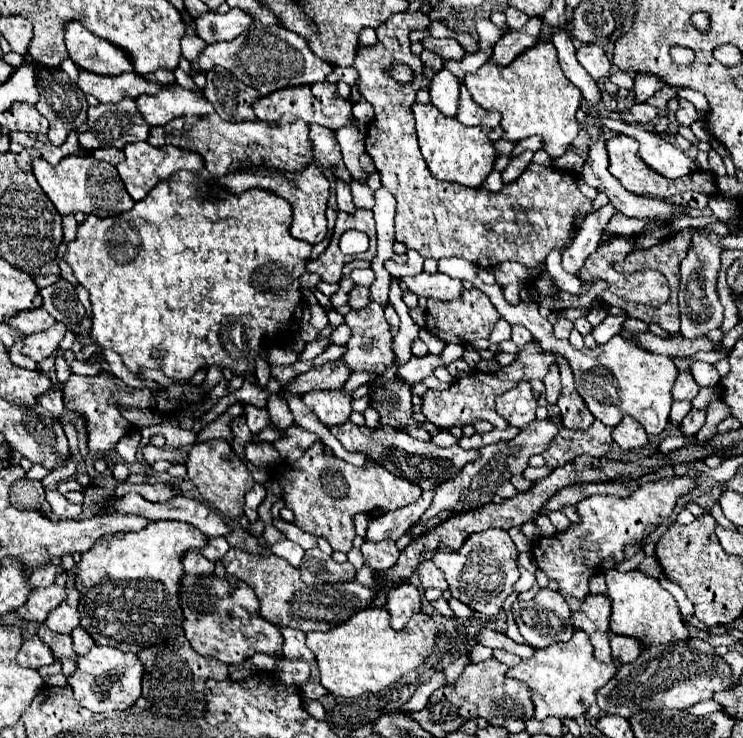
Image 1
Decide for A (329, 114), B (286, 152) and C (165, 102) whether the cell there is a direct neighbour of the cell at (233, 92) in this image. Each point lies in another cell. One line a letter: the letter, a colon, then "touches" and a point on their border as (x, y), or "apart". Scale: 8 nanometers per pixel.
A: touches (253, 109)
B: touches (235, 121)
C: touches (209, 102)

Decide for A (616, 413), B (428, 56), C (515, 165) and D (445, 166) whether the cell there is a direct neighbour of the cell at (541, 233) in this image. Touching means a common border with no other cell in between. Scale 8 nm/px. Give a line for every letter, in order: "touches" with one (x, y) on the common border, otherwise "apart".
A: touches (461, 258)
B: touches (421, 61)
C: touches (519, 175)
D: touches (425, 159)

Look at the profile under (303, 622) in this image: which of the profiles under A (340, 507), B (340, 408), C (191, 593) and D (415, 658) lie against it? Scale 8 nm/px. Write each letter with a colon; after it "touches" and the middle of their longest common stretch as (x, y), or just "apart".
A: apart
B: apart
C: touches (256, 597)
D: touches (339, 623)

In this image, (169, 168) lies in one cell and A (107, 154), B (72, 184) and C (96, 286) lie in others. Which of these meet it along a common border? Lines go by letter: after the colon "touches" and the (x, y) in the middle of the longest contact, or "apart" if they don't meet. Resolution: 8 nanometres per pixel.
A: touches (123, 157)
B: touches (124, 184)
C: touches (168, 178)

